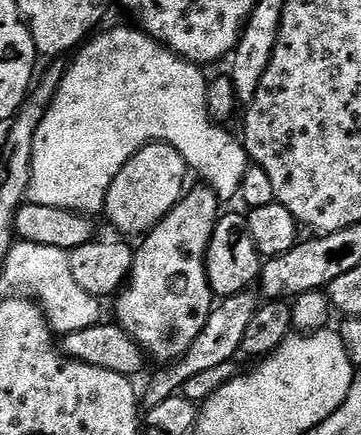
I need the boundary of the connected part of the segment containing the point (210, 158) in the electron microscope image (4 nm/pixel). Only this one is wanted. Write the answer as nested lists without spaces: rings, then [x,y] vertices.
[[[136,27],[103,32],[94,35],[72,57],[73,65],[65,68],[59,90],[43,122],[39,122],[39,130],[35,130],[28,203],[86,214],[100,213],[105,207],[107,190],[115,182],[115,172],[123,170],[125,163],[147,144],[175,146],[186,165],[205,179],[202,181],[212,188],[218,201],[225,202],[232,196],[234,199],[250,159],[242,141],[238,137],[236,140],[228,127],[216,124],[211,118],[207,110],[207,76],[201,73],[204,71]]]

